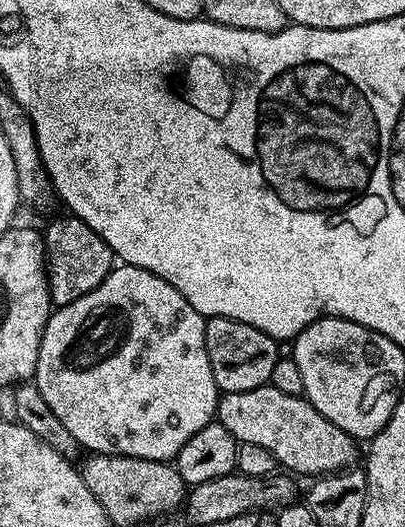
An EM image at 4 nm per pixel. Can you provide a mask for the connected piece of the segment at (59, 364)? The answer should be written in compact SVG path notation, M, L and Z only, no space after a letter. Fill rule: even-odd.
M121 263L90 294L70 302L66 306L56 308L48 317L48 324L44 327L42 342L38 350L38 366L34 377L34 385L41 392L46 405L50 406L59 421L70 430L81 449L101 456L133 456L147 460L175 461L177 454L202 426L216 420L216 408L220 405L221 390L214 382L214 370L210 370L210 358L206 354L205 317L170 286L158 274L150 274L150 270L142 270L133 264Z

